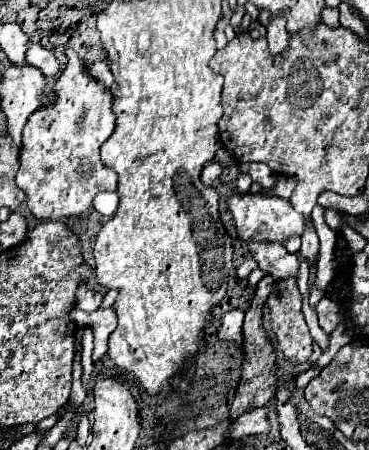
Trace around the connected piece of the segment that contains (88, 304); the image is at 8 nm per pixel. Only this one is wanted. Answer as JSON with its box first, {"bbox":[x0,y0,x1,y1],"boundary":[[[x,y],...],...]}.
{"bbox":[76,284,103,312],"boundary":[[[88,284],[79,286],[76,292],[76,307],[93,312],[99,308],[103,300],[103,290],[91,288]]]}

